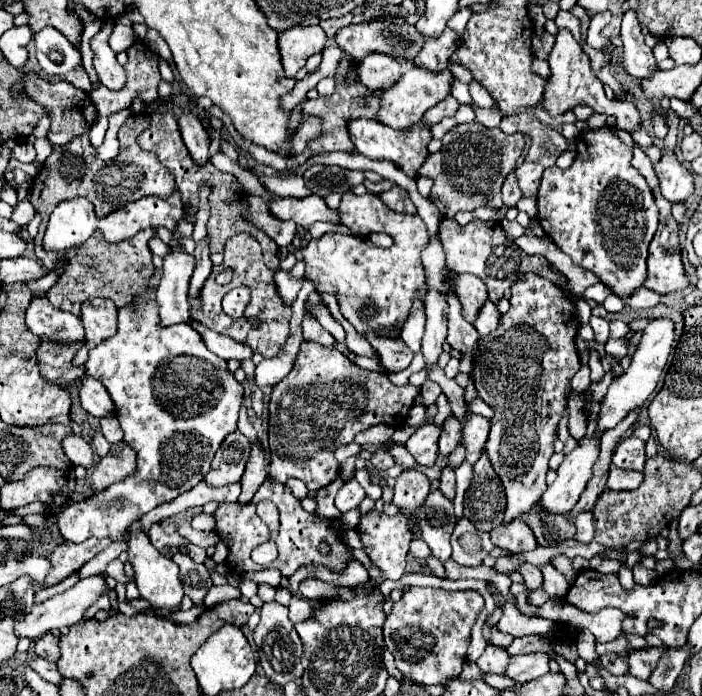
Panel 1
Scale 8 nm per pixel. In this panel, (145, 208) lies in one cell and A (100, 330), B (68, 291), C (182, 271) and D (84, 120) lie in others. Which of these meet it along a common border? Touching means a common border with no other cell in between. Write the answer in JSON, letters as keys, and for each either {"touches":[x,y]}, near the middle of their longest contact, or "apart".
{"A":"apart","B":{"touches":[105,239]},"C":{"touches":[178,220]},"D":"apart"}

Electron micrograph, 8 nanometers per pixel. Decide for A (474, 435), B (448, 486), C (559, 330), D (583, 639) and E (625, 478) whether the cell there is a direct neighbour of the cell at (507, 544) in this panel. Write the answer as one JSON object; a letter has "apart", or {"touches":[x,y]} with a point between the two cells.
{"A":"apart","B":"apart","C":{"touches":[513,519]},"D":"apart","E":"apart"}

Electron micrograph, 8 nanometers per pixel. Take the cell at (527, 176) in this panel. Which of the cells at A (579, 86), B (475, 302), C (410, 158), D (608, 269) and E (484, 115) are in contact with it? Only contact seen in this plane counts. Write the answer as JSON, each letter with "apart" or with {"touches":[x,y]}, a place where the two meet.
{"A":"apart","B":"apart","C":"apart","D":{"touches":[540,182]},"E":"apart"}

